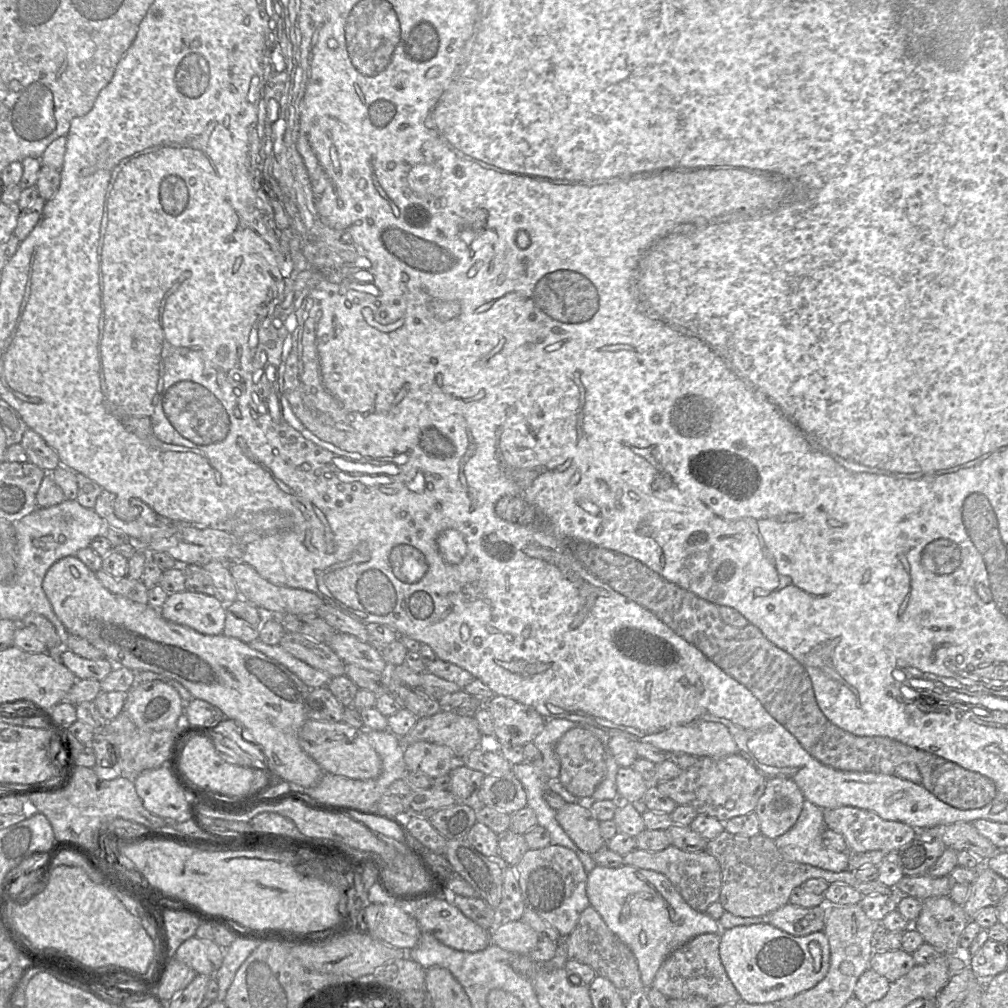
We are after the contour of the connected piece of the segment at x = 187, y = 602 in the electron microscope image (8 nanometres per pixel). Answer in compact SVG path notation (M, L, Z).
M184 590L169 594L159 613L165 620L192 628L198 633L221 635L226 604L218 596Z

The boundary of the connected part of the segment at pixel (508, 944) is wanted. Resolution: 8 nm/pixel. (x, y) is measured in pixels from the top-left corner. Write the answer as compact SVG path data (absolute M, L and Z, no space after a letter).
M522 921L499 922L490 933L491 944L512 954L529 955L538 944L537 933Z

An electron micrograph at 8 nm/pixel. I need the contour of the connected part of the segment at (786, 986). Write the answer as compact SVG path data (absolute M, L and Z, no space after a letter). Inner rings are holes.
M769 923L721 930L719 956L740 995L749 1004L778 1004L815 987L828 973L830 947L824 931L793 936Z

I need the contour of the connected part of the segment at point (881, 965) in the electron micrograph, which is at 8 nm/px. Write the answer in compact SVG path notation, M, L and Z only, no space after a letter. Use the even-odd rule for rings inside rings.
M898 949L874 951L869 968L892 983L907 974L915 965L912 954L903 949Z

